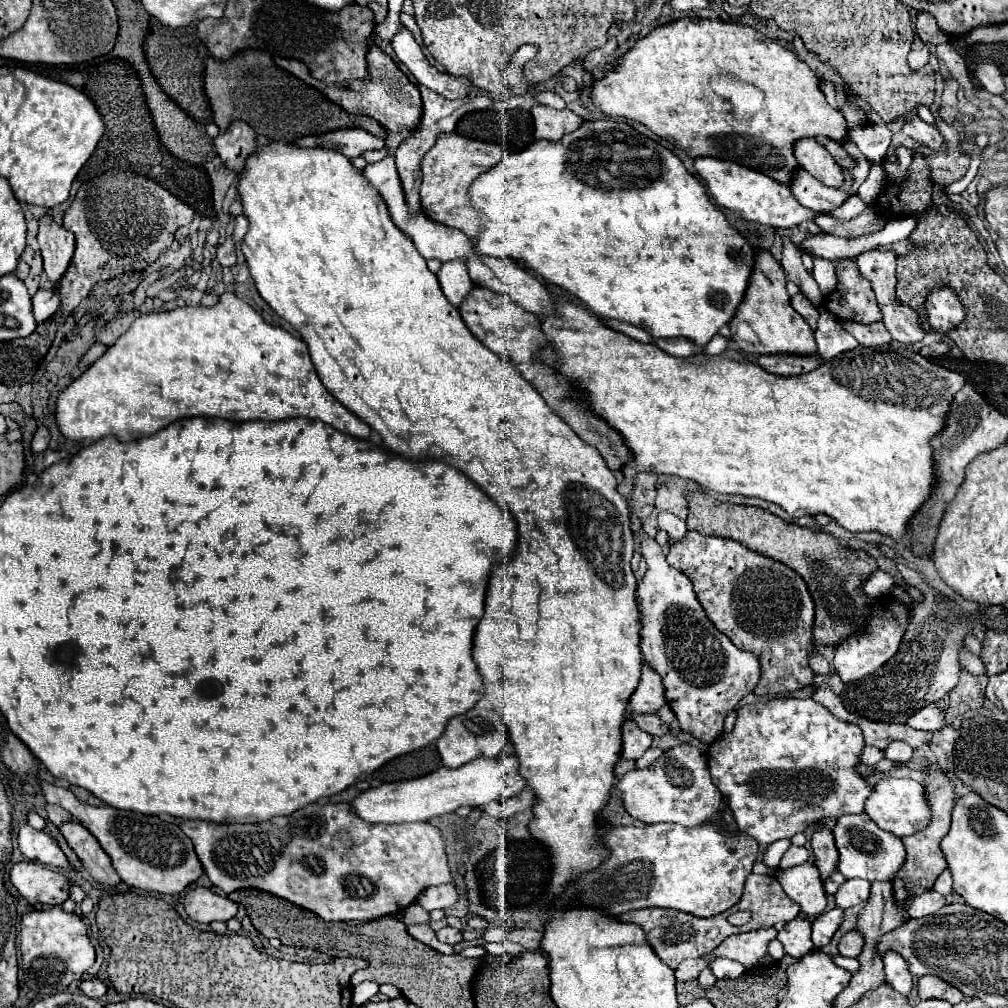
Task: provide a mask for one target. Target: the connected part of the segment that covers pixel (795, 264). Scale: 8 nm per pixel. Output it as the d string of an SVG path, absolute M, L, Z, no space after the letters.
M789 238L783 240L781 266L783 266L783 272L785 272L787 281L795 282L799 286L799 290L805 294L811 303L817 308L820 307L823 303L823 294L817 282L813 280L813 276L803 266L803 262L801 262L801 250Z

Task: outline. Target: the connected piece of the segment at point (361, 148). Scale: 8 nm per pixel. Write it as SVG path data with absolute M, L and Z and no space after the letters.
M345 128L345 130L329 132L323 136L299 138L295 142L295 146L299 146L299 148L333 148L347 158L357 158L367 150L381 150L385 146L385 142L381 138L375 138L369 132L363 132L361 128L355 128L355 130Z

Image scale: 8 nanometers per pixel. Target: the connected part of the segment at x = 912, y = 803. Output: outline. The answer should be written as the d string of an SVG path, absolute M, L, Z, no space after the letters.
M885 776L875 784L875 792L865 802L865 814L869 814L881 830L887 830L899 838L911 836L931 822L931 808L923 784L917 780L899 780L891 776Z

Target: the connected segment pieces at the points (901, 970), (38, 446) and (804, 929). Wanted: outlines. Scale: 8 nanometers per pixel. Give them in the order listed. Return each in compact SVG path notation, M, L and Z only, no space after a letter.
M887 952L887 956L883 956L883 964L887 984L891 984L893 990L909 996L909 992L913 990L913 976L907 972L907 964L903 964L903 958L895 956L895 952Z
M39 426L37 432L35 432L35 436L33 436L33 442L31 442L33 452L45 452L47 446L49 446L49 440L51 440L49 428L47 426Z
M797 916L785 924L785 928L777 934L779 942L785 946L787 954L793 958L801 958L803 954L813 950L811 942L811 920Z

